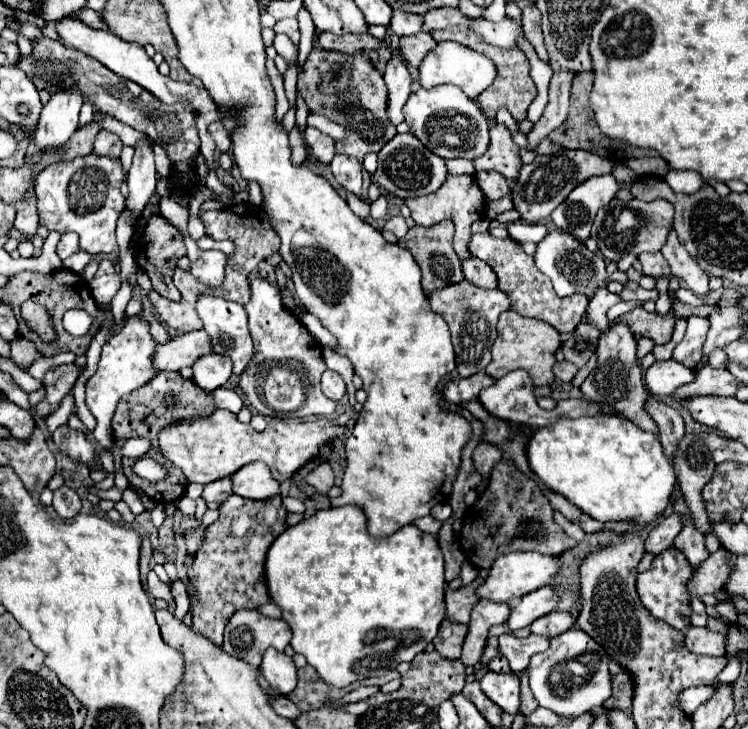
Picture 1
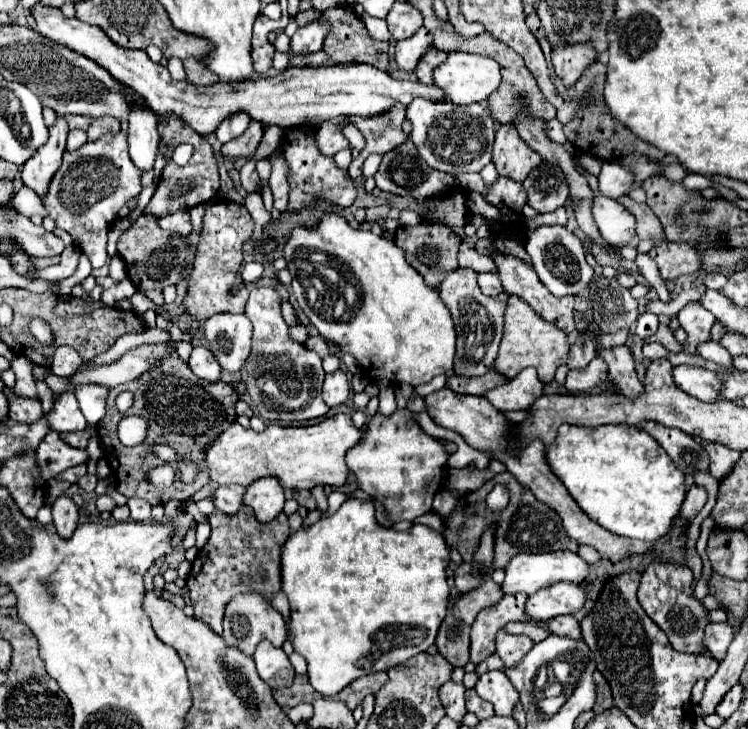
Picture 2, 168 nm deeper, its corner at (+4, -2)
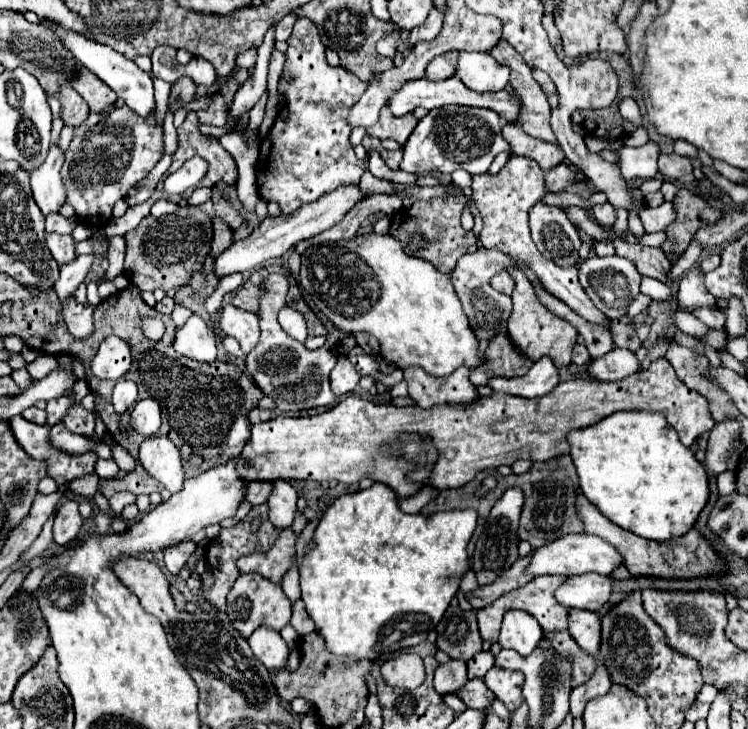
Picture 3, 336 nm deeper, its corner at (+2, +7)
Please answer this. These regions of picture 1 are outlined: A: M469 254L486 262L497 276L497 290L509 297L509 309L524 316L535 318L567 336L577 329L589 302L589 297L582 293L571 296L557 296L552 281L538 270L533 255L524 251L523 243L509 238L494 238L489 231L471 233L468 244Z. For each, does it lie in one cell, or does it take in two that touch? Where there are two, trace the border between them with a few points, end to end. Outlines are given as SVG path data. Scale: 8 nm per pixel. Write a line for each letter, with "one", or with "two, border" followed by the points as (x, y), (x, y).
A: one

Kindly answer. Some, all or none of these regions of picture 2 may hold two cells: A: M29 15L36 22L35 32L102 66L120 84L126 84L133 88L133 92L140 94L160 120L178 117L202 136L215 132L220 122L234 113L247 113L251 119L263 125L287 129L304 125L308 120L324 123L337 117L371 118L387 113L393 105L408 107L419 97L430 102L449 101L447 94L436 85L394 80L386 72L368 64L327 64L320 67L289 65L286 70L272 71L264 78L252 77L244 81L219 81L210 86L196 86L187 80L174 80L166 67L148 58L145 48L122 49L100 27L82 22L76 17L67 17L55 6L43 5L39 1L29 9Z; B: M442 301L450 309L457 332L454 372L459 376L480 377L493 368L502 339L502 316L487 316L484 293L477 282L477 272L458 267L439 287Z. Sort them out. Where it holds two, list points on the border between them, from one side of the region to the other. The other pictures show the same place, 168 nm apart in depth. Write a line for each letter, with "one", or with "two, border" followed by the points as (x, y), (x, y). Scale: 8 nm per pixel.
A: one
B: one

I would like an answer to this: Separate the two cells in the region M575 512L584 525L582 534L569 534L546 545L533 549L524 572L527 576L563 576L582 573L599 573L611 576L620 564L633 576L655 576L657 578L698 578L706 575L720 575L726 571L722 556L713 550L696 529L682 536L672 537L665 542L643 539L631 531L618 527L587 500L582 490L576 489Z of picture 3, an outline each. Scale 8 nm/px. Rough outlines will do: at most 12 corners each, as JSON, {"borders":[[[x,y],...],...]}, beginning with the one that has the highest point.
{"borders":[[[576,489],[584,532],[613,545],[633,576],[726,571],[696,529],[665,542],[618,527]],[[582,532],[533,549],[527,576],[599,573],[622,558],[613,545]]]}

